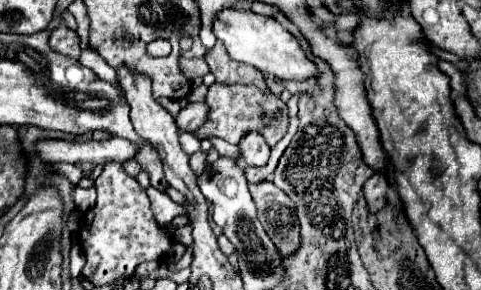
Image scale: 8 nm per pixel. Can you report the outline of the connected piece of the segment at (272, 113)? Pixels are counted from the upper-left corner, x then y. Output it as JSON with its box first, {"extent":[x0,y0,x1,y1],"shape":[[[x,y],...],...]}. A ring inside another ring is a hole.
{"extent":[194,82,288,146],"shape":[[[214,82],[208,88],[204,102],[208,106],[208,120],[198,130],[194,130],[194,136],[200,140],[218,136],[230,144],[238,144],[240,138],[248,134],[248,130],[258,130],[260,134],[264,134],[268,146],[274,146],[284,136],[286,126],[288,126],[286,104],[274,94],[260,92],[256,86],[222,86]],[[248,118],[252,120],[248,122]]]}

